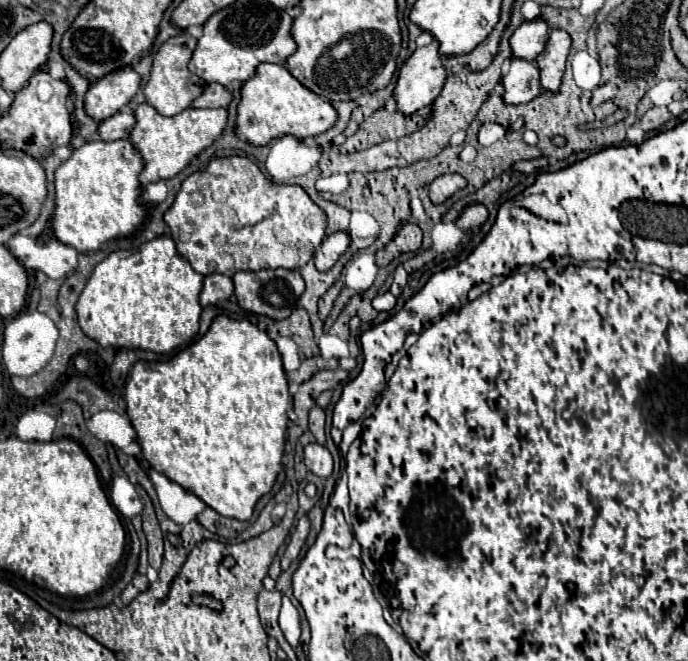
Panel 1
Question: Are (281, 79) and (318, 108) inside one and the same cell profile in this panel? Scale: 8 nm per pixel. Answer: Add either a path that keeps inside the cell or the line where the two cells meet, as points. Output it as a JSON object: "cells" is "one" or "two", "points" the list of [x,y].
{"cells":"one","points":[[294,99]]}

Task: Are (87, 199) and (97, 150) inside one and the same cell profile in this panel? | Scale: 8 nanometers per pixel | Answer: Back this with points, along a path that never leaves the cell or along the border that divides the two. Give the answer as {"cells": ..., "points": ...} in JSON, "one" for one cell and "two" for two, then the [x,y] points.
{"cells":"one","points":[[89,174]]}

